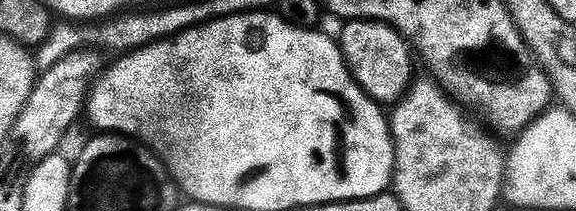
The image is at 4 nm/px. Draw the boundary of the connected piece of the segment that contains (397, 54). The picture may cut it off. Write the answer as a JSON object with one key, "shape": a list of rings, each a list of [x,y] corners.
{"shape":[[[360,19],[348,22],[344,27],[346,29],[339,36],[339,44],[353,80],[378,103],[391,103],[400,98],[411,83],[409,75],[413,67],[406,38],[383,21]]]}

